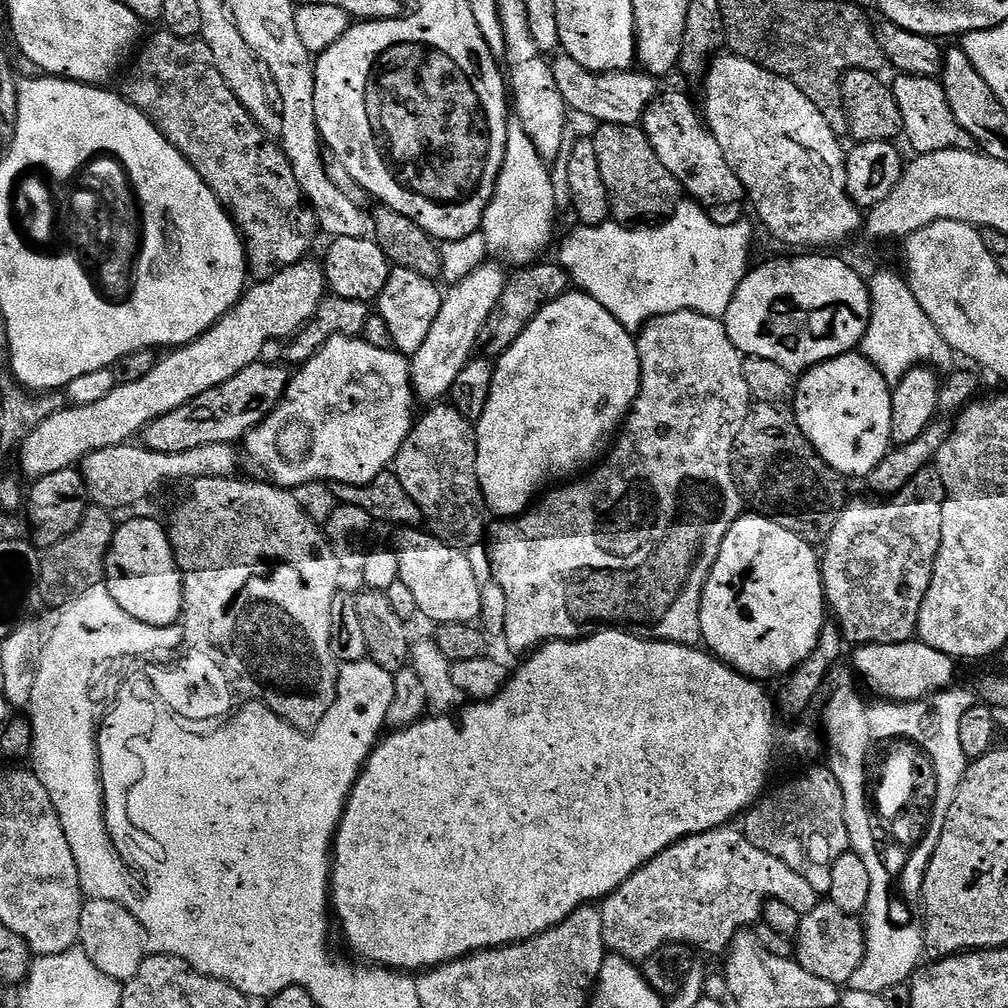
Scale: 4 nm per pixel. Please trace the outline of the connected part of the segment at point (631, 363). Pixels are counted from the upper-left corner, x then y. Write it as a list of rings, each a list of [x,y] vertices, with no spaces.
[[[569,290],[556,300],[551,300],[529,322],[526,330],[522,330],[520,337],[506,351],[499,353],[498,359],[495,361],[492,369],[492,385],[490,386],[488,401],[484,407],[484,413],[482,413],[478,423],[475,425],[476,469],[478,470],[478,478],[480,479],[480,492],[484,495],[485,509],[491,515],[493,512],[496,516],[504,516],[500,518],[515,518],[529,511],[530,505],[533,503],[532,495],[543,484],[552,486],[557,482],[567,481],[569,478],[591,469],[605,455],[609,445],[613,443],[618,429],[623,425],[629,409],[632,408],[633,401],[636,400],[636,394],[639,389],[640,356],[637,354],[633,333],[629,329],[623,328],[593,296],[588,295],[583,290]]]

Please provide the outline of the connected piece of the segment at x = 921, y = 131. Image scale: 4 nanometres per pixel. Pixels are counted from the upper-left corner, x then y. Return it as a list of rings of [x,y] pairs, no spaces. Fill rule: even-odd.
[[[903,73],[896,78],[890,87],[895,94],[895,101],[898,102],[899,113],[902,114],[901,129],[917,155],[967,145],[968,138],[958,126],[957,119],[946,102],[944,87],[937,79]]]

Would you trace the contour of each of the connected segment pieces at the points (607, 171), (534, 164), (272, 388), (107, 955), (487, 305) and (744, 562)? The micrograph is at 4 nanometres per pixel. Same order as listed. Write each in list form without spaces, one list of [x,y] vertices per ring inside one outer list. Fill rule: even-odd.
[[[601,123],[591,141],[598,157],[599,175],[606,186],[609,213],[617,223],[632,224],[644,218],[658,220],[675,211],[682,196],[680,183],[660,162],[639,125]]]
[[[509,127],[502,170],[496,179],[496,194],[488,203],[482,225],[484,241],[493,257],[501,256],[496,258],[509,260],[518,264],[516,266],[528,266],[551,242],[552,231],[556,228],[556,188],[548,168],[524,129]]]
[[[257,362],[250,365],[234,378],[230,378],[226,382],[198,394],[198,398],[186,402],[186,406],[178,406],[178,410],[174,410],[157,420],[151,420],[144,427],[142,433],[143,447],[154,452],[178,452],[194,450],[195,447],[206,446],[208,443],[222,443],[228,446],[231,445],[231,440],[243,441],[248,433],[261,424],[272,412],[273,408],[279,404],[280,399],[284,397],[285,388],[288,387],[289,373],[284,373],[282,369],[275,368],[272,364],[264,363]]]
[[[85,899],[78,944],[102,974],[117,982],[134,978],[146,955],[146,937],[139,919],[133,913],[131,916],[116,900]]]
[[[481,264],[465,280],[453,283],[449,287],[452,289],[443,293],[438,318],[434,318],[434,326],[430,326],[426,342],[422,342],[422,346],[410,360],[410,379],[419,399],[421,396],[424,400],[435,401],[437,398],[447,397],[458,374],[462,374],[469,360],[473,359],[475,352],[472,351],[480,344],[480,331],[484,329],[486,318],[496,309],[496,303],[504,293],[506,275],[499,268],[501,265],[496,264]]]
[[[742,514],[730,526],[726,538],[722,538],[722,550],[718,550],[718,558],[708,575],[708,581],[702,594],[700,603],[700,636],[705,640],[707,651],[713,656],[724,661],[725,664],[736,669],[737,672],[751,676],[761,682],[767,681],[767,676],[780,676],[791,673],[799,669],[800,663],[816,649],[820,632],[826,623],[826,601],[824,598],[824,577],[820,574],[821,557],[807,544],[805,537],[801,533],[785,526],[779,519],[768,514],[756,514],[760,516],[748,516]]]

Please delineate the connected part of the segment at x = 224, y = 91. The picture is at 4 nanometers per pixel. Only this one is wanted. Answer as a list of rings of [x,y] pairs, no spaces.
[[[161,30],[139,49],[136,65],[128,76],[122,92],[139,108],[169,142],[188,159],[213,194],[228,209],[240,229],[251,275],[257,281],[268,280],[281,268],[299,264],[305,259],[312,239],[318,235],[318,216],[306,206],[304,194],[292,173],[287,157],[274,143],[267,144],[260,133],[261,125],[249,116],[240,100],[224,81],[212,62],[212,52],[199,39],[176,36],[171,30]]]

